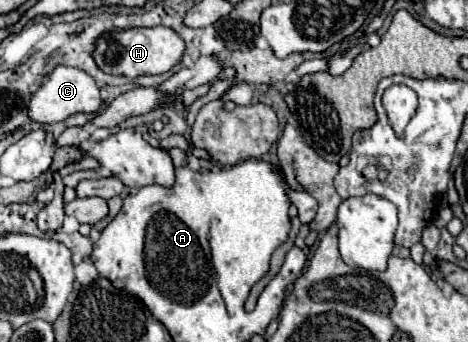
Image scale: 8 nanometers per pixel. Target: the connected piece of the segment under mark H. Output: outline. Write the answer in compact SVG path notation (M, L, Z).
M154 26L154 28L130 28L124 32L110 32L104 34L96 42L94 60L106 74L118 74L136 78L140 74L164 74L172 66L176 66L186 52L184 40L166 26Z

